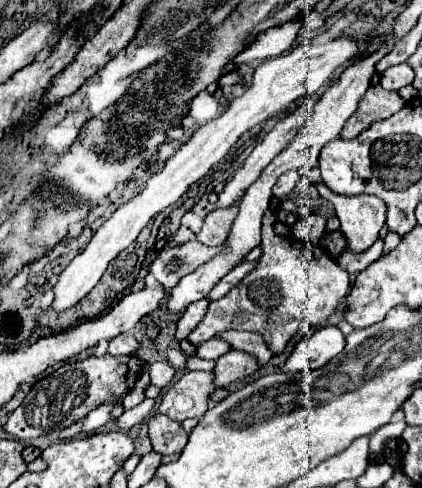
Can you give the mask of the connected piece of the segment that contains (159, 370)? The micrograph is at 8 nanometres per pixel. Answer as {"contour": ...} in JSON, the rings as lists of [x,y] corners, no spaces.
{"contour":[[[158,361],[158,363],[152,363],[150,365],[150,383],[152,385],[156,385],[156,387],[168,387],[170,385],[170,381],[172,381],[172,377],[178,373],[178,369],[174,369],[172,365],[168,365],[168,363],[162,363],[162,361]]]}

